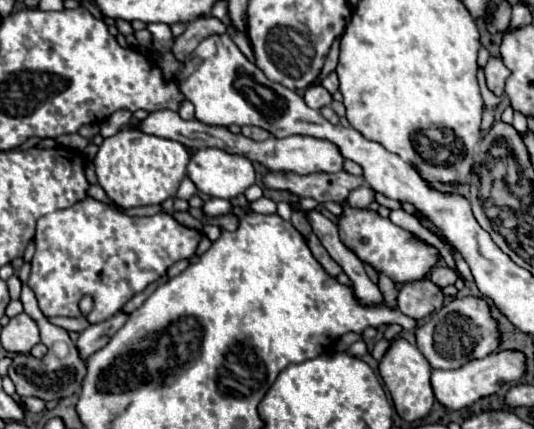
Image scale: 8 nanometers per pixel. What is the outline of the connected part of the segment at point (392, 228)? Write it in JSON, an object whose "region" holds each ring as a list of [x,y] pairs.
{"region":[[[347,201],[341,203],[343,213],[337,215],[337,229],[343,245],[353,251],[363,263],[371,265],[377,273],[387,275],[393,283],[409,283],[423,279],[431,267],[441,261],[439,249],[417,239],[411,231],[405,231],[391,223],[389,217],[381,217],[377,211],[371,209],[357,209],[349,207]]]}

